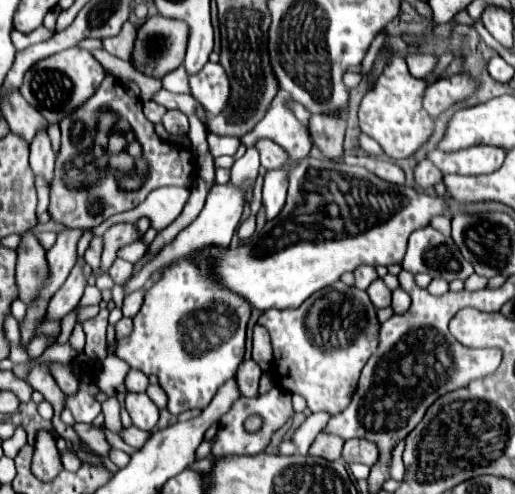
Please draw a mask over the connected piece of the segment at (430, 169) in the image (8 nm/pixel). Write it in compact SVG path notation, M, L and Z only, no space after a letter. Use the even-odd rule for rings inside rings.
M422 160L414 170L414 178L416 178L416 184L426 190L426 188L432 188L436 182L440 182L444 178L444 174L432 162Z

